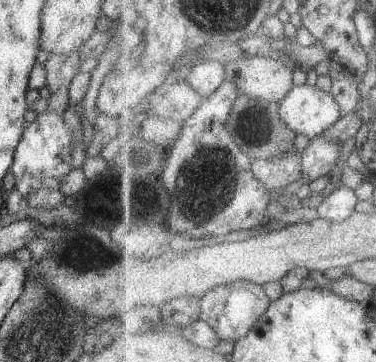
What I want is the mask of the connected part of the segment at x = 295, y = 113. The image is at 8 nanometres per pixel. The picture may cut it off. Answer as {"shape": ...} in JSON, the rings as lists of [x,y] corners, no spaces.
{"shape":[[[298,85],[283,100],[281,115],[298,134],[311,139],[323,135],[341,121],[341,103],[331,92],[318,87]]]}

